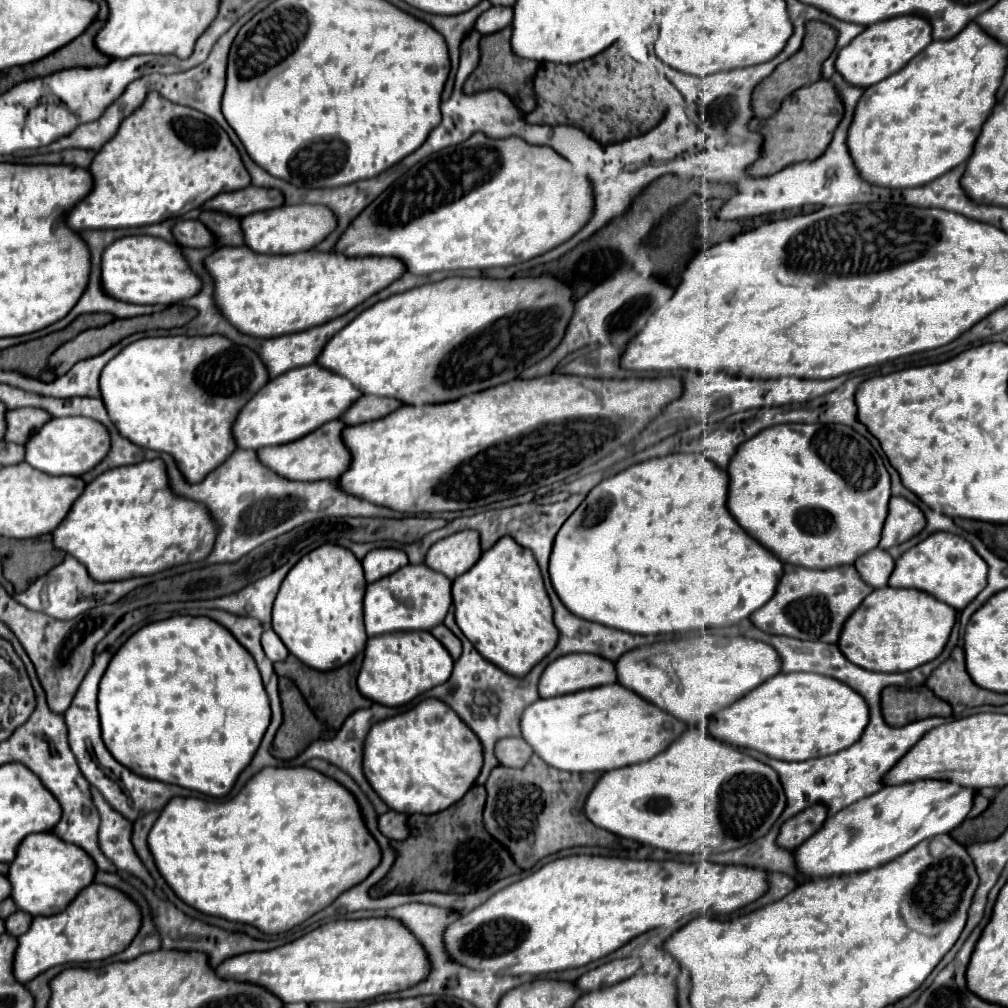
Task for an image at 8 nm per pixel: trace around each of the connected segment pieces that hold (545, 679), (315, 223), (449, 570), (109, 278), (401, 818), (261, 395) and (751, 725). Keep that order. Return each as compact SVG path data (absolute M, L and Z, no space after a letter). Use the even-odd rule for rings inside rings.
M566 654L544 670L538 692L542 698L554 698L612 682L616 682L614 662L596 654Z
M294 204L280 206L274 210L254 212L242 218L242 230L246 238L246 246L260 254L294 254L302 250L310 250L320 244L334 228L338 220L334 212L328 212L322 204Z
M462 530L438 540L426 554L426 566L454 580L470 570L480 554L480 534L476 530Z
M126 236L104 250L102 286L116 300L170 306L196 296L202 288L202 280L192 272L182 246L156 236Z
M390 810L378 818L378 826L380 826L380 832L386 834L388 838L404 840L404 838L408 838L408 832L410 832L406 820L408 820L406 814Z
M308 364L272 378L254 398L240 410L234 422L234 438L238 448L258 450L262 446L286 444L314 432L322 424L340 418L346 408L360 398L362 392L344 380L344 376L324 370L320 364Z
M808 672L776 674L736 704L710 718L708 732L734 746L754 748L770 758L794 762L836 754L850 748L870 722L866 700L848 684Z

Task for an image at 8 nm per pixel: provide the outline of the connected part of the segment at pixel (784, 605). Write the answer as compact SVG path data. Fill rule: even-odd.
M786 564L776 594L772 596L772 600L764 604L764 608L758 608L750 618L760 630L768 634L782 634L798 640L818 640L836 644L846 618L860 606L860 602L872 590L872 586L860 580L854 566L810 570L804 566Z

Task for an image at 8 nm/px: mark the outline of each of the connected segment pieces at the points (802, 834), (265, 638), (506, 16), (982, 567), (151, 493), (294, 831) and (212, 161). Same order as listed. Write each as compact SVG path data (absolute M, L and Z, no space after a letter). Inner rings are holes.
M814 804L812 808L802 810L800 814L792 816L790 820L786 820L782 824L778 844L788 850L798 848L804 840L808 840L814 832L818 832L818 828L824 824L826 816L828 816L828 808L824 804Z
M266 630L262 634L262 648L266 652L266 656L272 660L272 662L280 662L288 656L288 650L286 646L282 644L282 640L278 638L278 634L274 630Z
M492 6L488 12L484 12L476 20L474 28L480 34L492 34L492 32L506 28L512 22L512 16L514 16L514 10L510 6Z
M934 532L896 560L896 568L890 576L892 588L916 588L936 596L956 610L966 608L974 596L986 588L988 564L978 556L968 540L950 532Z
M146 460L134 466L120 466L104 472L90 482L84 494L74 502L68 516L54 530L54 546L78 558L98 582L126 580L134 576L148 576L160 570L180 566L186 562L204 560L216 542L218 526L208 508L190 498L176 496L170 488L164 460Z
M268 766L264 770L260 770L256 776L252 776L246 786L230 800L202 800L202 798L172 798L166 808L162 810L158 822L154 824L154 828L150 830L148 836L148 844L152 850L152 856L156 860L156 866L160 870L160 874L166 878L166 882L172 886L172 890L192 908L210 914L210 916L220 916L226 920L234 920L234 922L244 922L244 924L252 924L256 928L260 928L266 934L280 934L280 932L288 932L290 928L302 924L304 920L308 920L310 916L314 916L316 912L324 910L326 906L330 906L342 892L346 892L348 888L360 884L362 880L366 880L370 876L370 872L380 864L382 860L382 852L378 842L374 840L374 836L368 832L360 806L356 802L356 798L336 780L308 768L308 766L282 766L282 768L274 768Z
M150 92L146 102L120 124L116 136L96 154L90 172L94 178L94 188L90 196L78 202L68 216L68 226L76 232L164 222L168 218L178 218L194 208L202 208L220 192L232 192L250 186L250 174L244 168L242 158L228 134L202 112L174 104L158 92Z

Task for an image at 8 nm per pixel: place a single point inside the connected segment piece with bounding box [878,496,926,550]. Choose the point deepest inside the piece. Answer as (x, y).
(905, 519)

